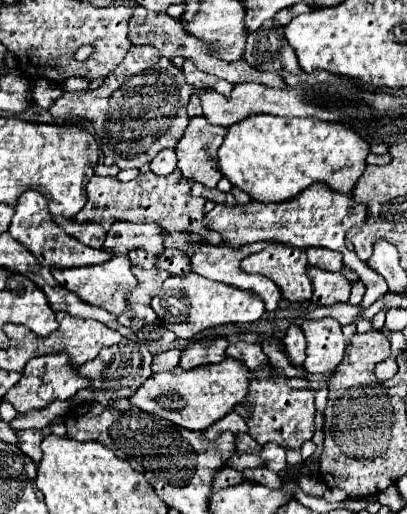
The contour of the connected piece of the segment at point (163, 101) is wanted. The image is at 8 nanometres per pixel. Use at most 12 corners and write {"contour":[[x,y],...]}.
{"contour":[[132,47],[54,117],[92,121],[104,163],[150,163],[188,127],[194,87],[152,47]]}

